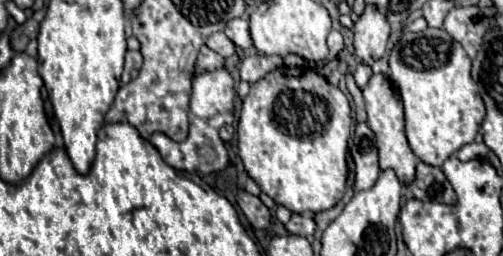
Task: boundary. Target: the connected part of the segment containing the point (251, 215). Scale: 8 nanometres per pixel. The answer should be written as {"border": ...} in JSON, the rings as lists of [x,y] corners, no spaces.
{"border":[[[240,190],[236,196],[236,202],[254,228],[262,230],[262,228],[270,226],[270,210],[260,202],[258,196],[252,196],[246,190]]]}

